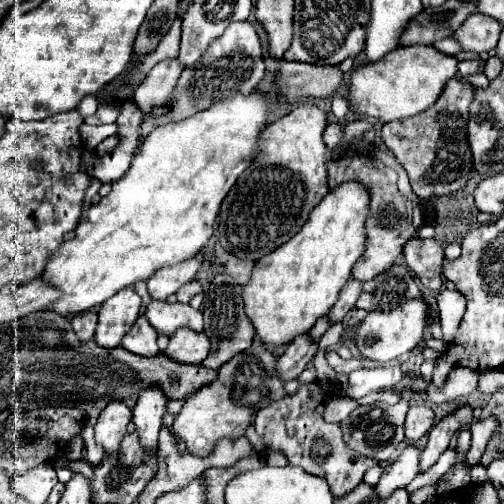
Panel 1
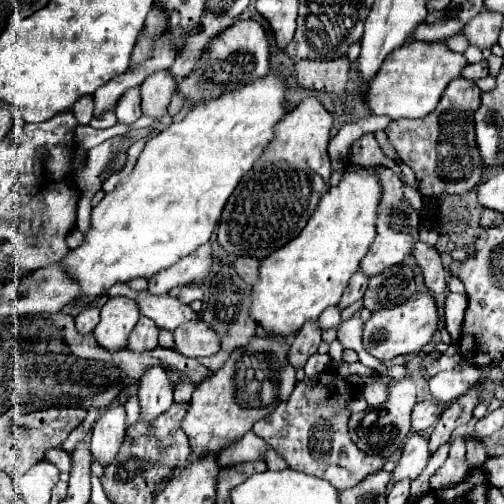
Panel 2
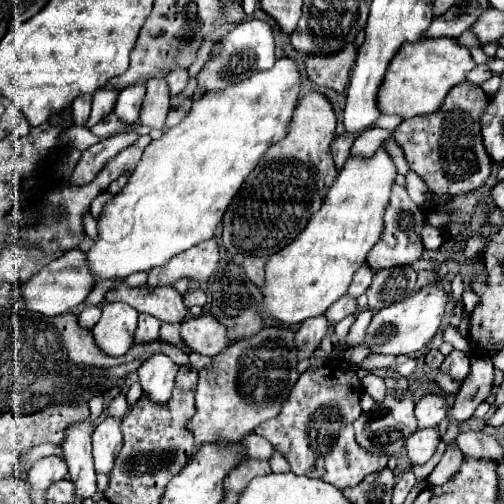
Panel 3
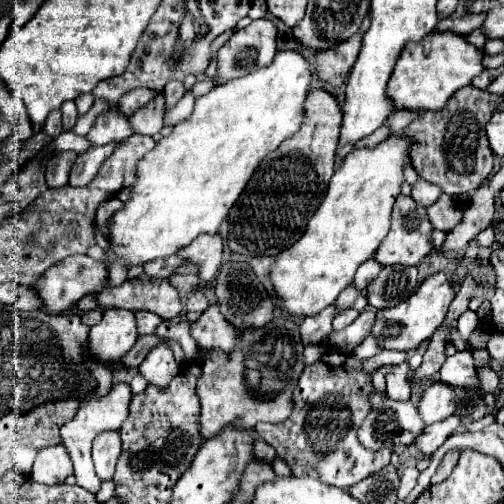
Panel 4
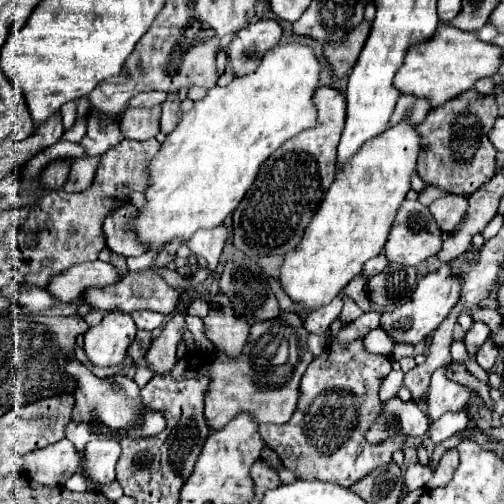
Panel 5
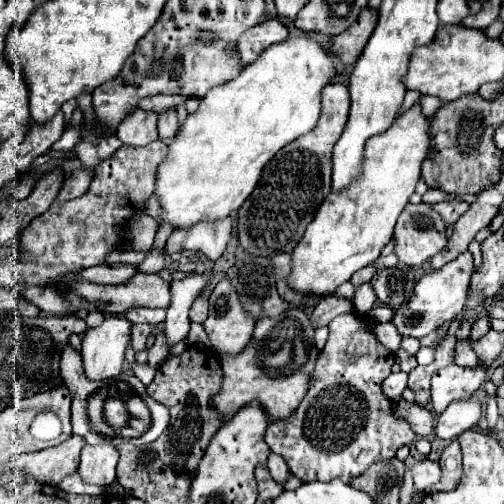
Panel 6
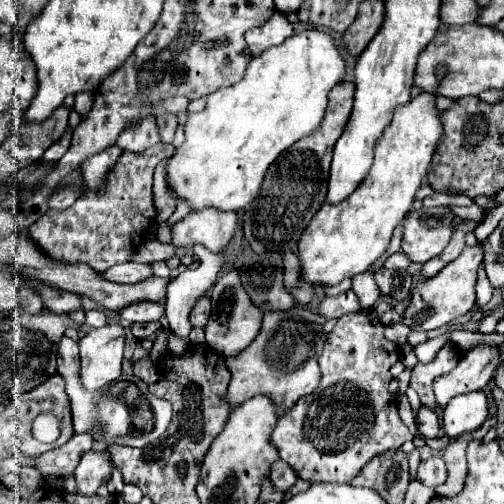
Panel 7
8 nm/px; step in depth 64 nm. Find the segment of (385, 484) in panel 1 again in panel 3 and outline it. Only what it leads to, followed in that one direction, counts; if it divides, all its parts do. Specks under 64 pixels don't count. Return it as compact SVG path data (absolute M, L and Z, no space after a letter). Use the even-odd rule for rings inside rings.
M436 426L422 428L422 430L414 432L408 438L408 444L406 444L408 458L410 458L412 466L426 464L432 458L432 454L436 452L436 448L438 448L440 442L442 442L442 436L440 436L440 430Z

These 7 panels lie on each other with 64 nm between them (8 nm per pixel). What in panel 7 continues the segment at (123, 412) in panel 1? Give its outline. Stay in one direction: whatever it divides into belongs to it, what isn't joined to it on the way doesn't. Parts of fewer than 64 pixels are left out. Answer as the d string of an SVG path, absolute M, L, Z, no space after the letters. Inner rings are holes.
M86 452L74 470L76 494L96 496L98 488L110 478L110 454L108 452Z

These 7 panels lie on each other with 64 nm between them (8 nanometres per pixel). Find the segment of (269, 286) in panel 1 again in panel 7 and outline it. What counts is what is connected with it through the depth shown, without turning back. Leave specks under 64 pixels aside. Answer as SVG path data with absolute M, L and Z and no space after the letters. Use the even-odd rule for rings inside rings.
M420 92L408 104L398 106L394 110L394 118L392 118L390 126L386 128L384 136L380 138L380 144L376 146L374 164L372 164L366 180L362 180L362 184L356 188L356 192L352 192L352 196L344 198L336 206L324 204L320 208L320 212L316 212L316 216L310 220L308 228L304 230L304 234L298 242L298 256L302 260L302 278L306 282L338 284L344 278L352 278L356 274L362 274L372 262L376 262L386 252L390 238L392 238L392 232L402 222L406 212L412 208L414 196L428 176L428 168L432 164L432 156L438 148L438 142L444 136L444 128L440 122L442 110L436 108L436 98L438 98L436 94Z

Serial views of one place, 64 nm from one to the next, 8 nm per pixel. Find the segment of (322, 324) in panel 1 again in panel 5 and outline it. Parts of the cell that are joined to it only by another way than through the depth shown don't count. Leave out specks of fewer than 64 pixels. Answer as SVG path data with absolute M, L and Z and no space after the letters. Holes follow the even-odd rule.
M358 274L352 282L348 282L348 286L344 288L344 294L352 296L356 300L356 304L362 308L364 313L371 312L371 303L364 298L364 286L366 286L366 276Z

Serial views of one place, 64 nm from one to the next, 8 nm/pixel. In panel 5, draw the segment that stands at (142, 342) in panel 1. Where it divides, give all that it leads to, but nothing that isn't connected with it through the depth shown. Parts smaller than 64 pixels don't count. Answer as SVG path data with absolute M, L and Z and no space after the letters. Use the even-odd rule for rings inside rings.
M136 310L136 312L130 312L130 316L134 318L134 324L138 328L144 328L144 330L154 330L160 324L164 324L164 320L166 320L164 314L148 312L148 310Z

